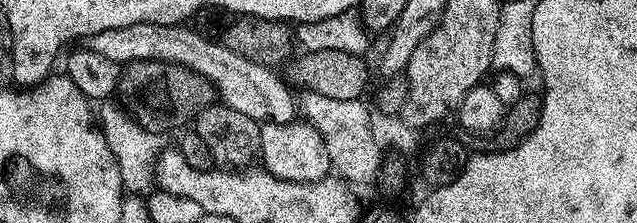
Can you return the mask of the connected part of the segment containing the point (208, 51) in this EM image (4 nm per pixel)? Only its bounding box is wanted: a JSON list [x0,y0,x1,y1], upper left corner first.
[84,23,296,123]

